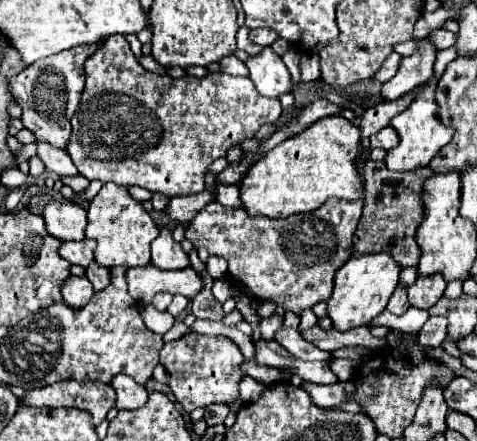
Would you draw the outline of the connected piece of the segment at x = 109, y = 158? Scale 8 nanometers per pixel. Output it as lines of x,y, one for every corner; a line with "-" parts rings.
109,35
107,41
103,43
103,47
89,57
89,61
85,63
85,91
83,91
83,97
81,97
81,103
75,111
75,115
71,117
71,125
73,125
73,133
71,133
71,139
69,139
69,145
67,145
67,153
69,157
73,159
77,171
81,175
85,175
89,181
93,179
99,179
101,183
123,183
123,185
137,185
137,187
143,187
147,191
153,191
153,193
163,193
167,195
169,199
171,197
177,197
177,195
193,195
197,191
201,191
205,187
203,183
203,177
209,169
209,165
213,163
213,159
219,159
219,157
225,157
227,149
231,145
239,145
243,139
249,139
255,135
255,131
261,127
261,125
267,125
267,123
275,123
279,117
281,117
281,103
277,97
273,99
267,99
263,95
257,93
255,85
251,83
249,77
233,77
233,75
227,75
227,73
209,73
205,77
181,77
181,79
173,79
169,75
155,75
155,73
149,73
141,67
141,63
137,61
137,57
133,55
127,39
123,35

